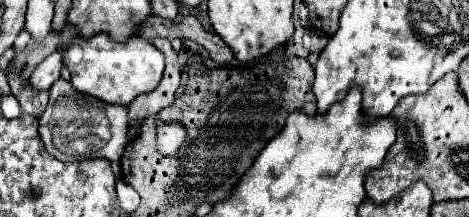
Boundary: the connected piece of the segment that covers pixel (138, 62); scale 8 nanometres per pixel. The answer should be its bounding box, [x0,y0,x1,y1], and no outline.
[63,32,163,104]

